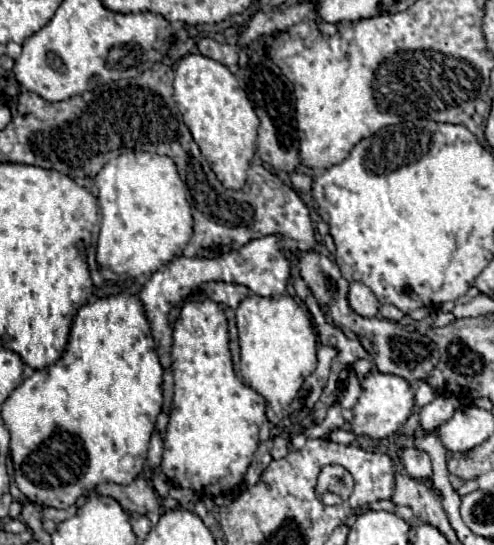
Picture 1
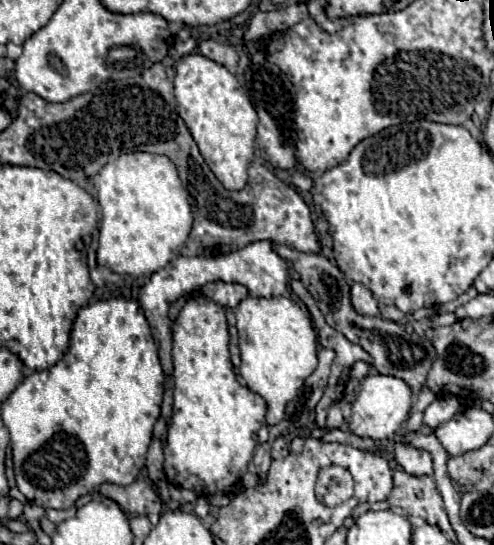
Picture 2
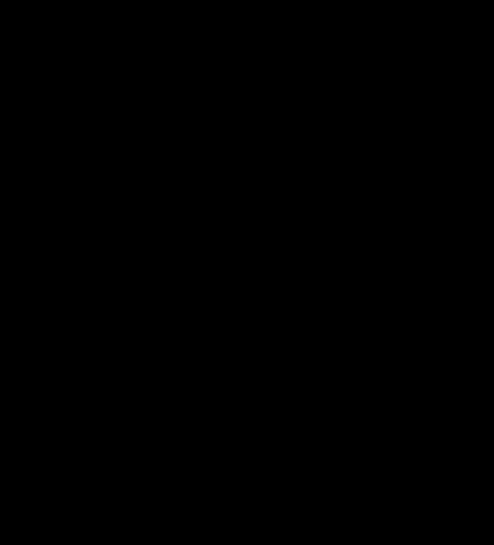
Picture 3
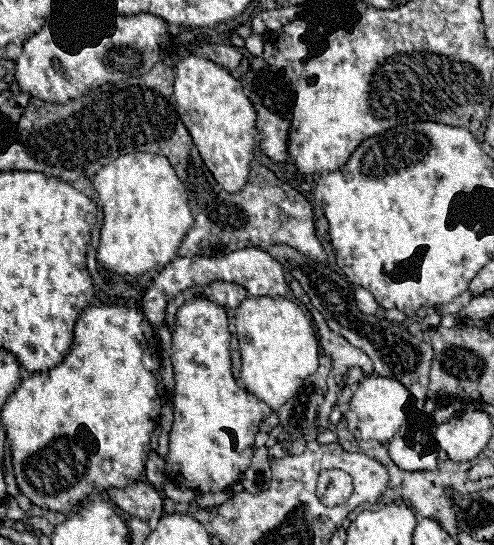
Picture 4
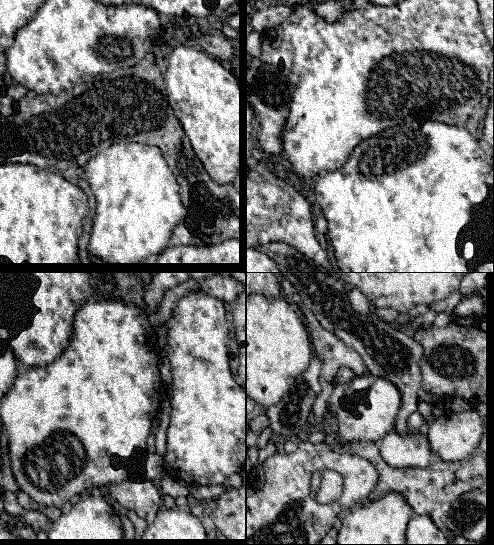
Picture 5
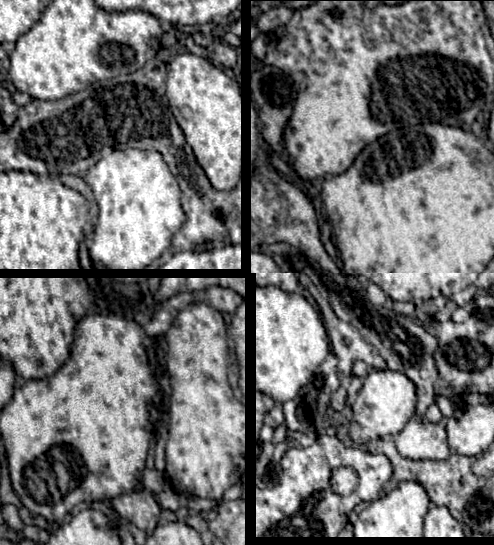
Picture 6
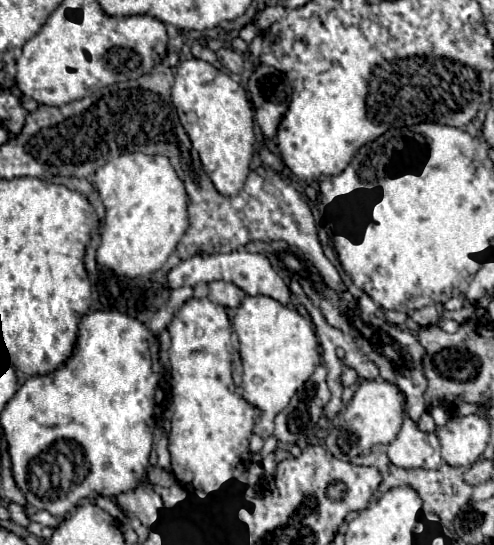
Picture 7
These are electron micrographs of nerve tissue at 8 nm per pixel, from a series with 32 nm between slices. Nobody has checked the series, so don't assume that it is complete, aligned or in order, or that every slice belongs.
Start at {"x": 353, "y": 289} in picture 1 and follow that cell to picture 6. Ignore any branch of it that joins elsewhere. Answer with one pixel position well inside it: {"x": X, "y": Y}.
{"x": 374, "y": 293}

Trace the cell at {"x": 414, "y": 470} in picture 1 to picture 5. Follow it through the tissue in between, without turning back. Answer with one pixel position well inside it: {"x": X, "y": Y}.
{"x": 413, "y": 451}

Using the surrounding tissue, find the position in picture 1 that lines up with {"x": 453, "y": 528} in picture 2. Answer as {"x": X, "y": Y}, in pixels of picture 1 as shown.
{"x": 453, "y": 528}

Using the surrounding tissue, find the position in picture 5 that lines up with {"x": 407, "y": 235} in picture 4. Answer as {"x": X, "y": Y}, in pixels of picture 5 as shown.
{"x": 405, "y": 234}

